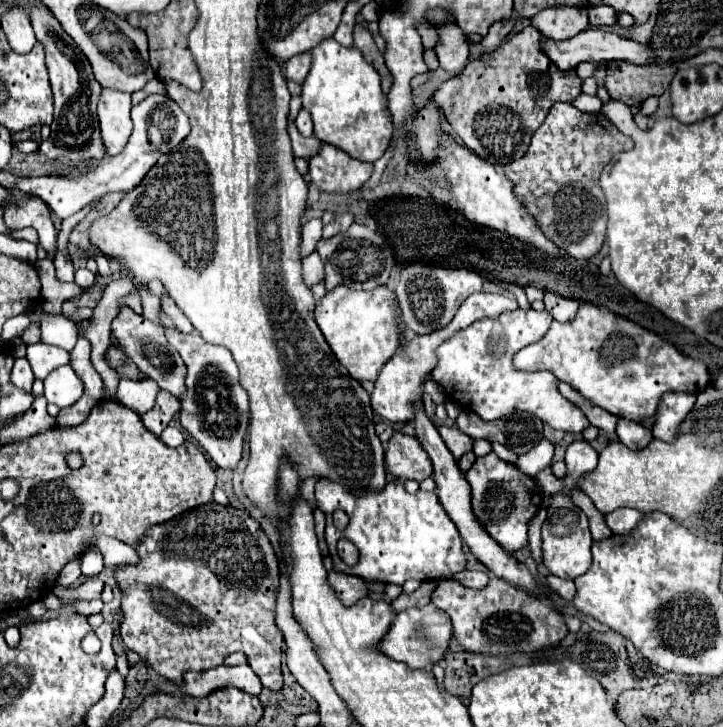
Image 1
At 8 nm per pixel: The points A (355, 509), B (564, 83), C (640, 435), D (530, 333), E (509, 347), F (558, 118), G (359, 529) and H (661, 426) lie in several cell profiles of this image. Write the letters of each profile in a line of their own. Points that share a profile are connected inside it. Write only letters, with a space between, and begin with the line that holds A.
A G
B
C
D E
F
H

